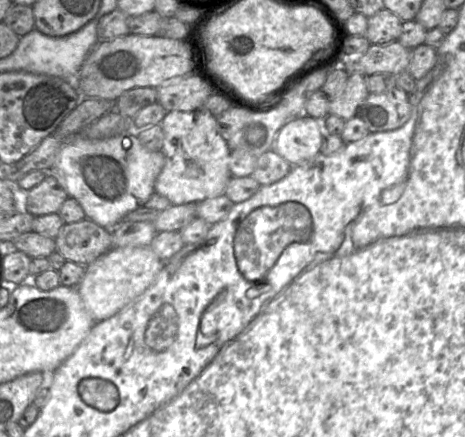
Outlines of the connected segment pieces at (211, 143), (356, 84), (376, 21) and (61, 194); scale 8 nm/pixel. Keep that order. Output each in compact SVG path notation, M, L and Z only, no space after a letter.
M202 107L194 111L168 111L159 124L164 133L162 153L165 165L154 189L172 205L200 203L224 194L232 177L229 170L230 147L218 131L217 118Z
M359 73L350 74L343 91L330 99L329 114L337 115L344 121L355 117L370 94L366 77Z
M382 9L368 18L364 37L373 44L387 44L397 41L402 33L403 21L387 9Z
M50 173L37 186L27 191L27 212L36 216L59 213L68 198L68 194L59 182L59 178Z

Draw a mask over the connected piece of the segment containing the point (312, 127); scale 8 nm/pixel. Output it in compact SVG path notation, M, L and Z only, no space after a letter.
M303 112L282 126L272 149L292 166L299 165L320 153L322 136L322 122Z

